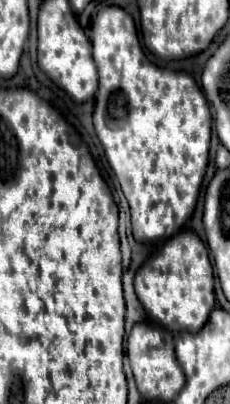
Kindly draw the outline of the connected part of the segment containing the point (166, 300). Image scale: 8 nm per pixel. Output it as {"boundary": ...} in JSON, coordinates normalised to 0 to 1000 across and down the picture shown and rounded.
{"boundary":[[[839,574],[726,594],[683,634],[648,639],[587,678],[587,728],[665,797],[735,822],[865,822],[926,767],[926,663],[900,614]]]}

